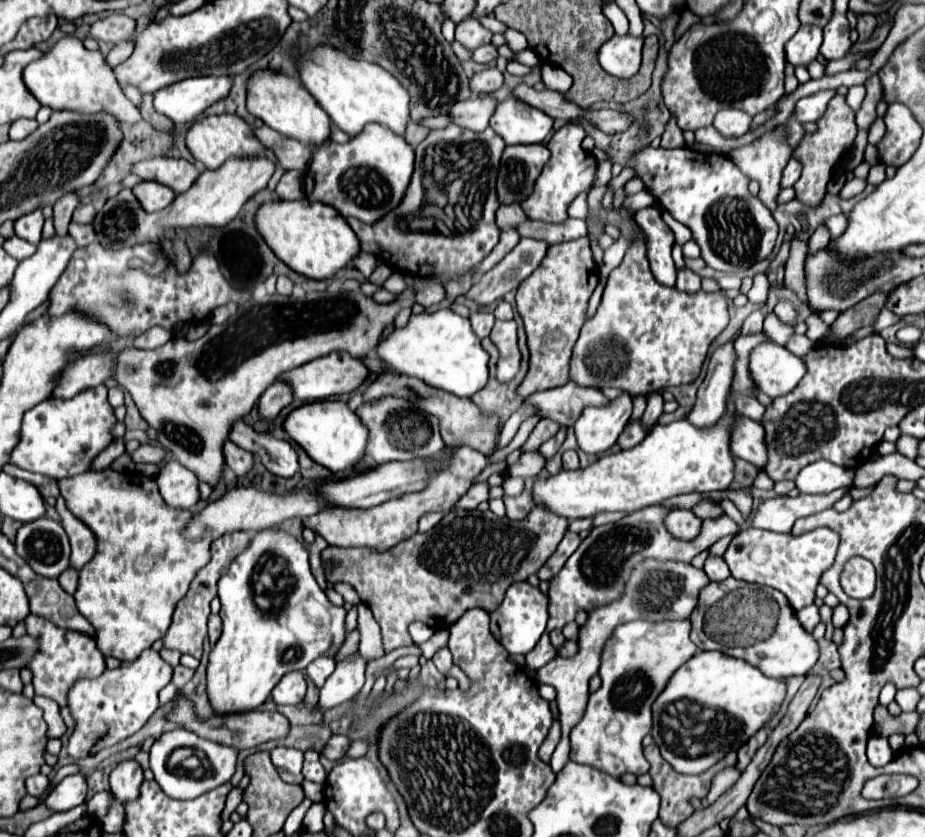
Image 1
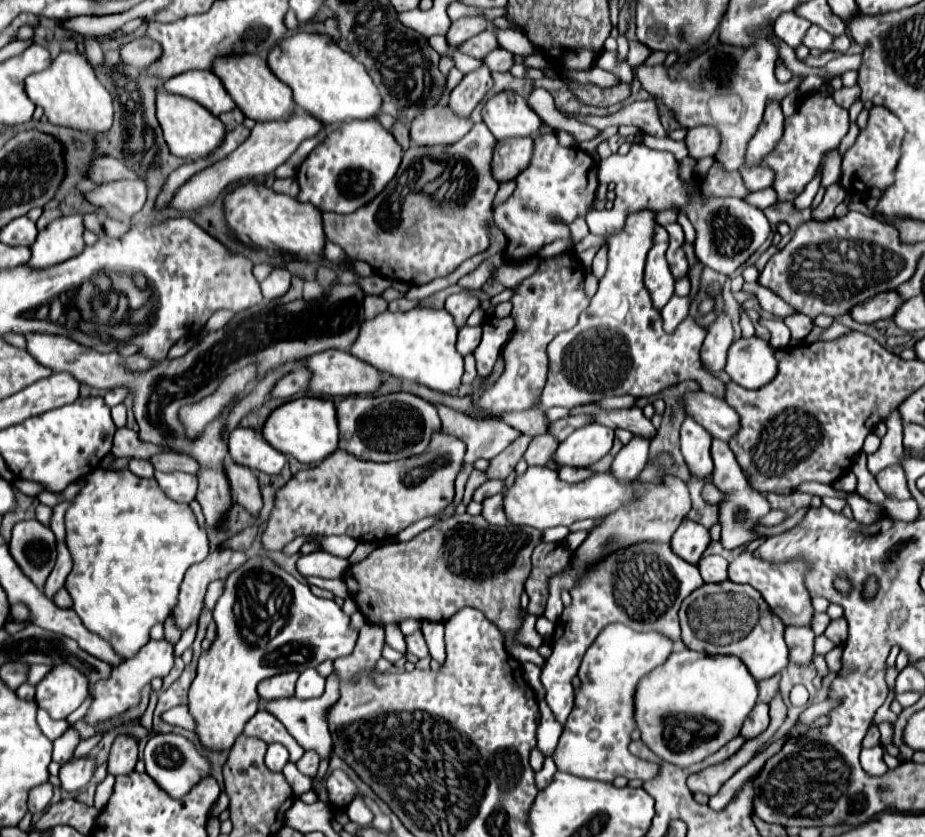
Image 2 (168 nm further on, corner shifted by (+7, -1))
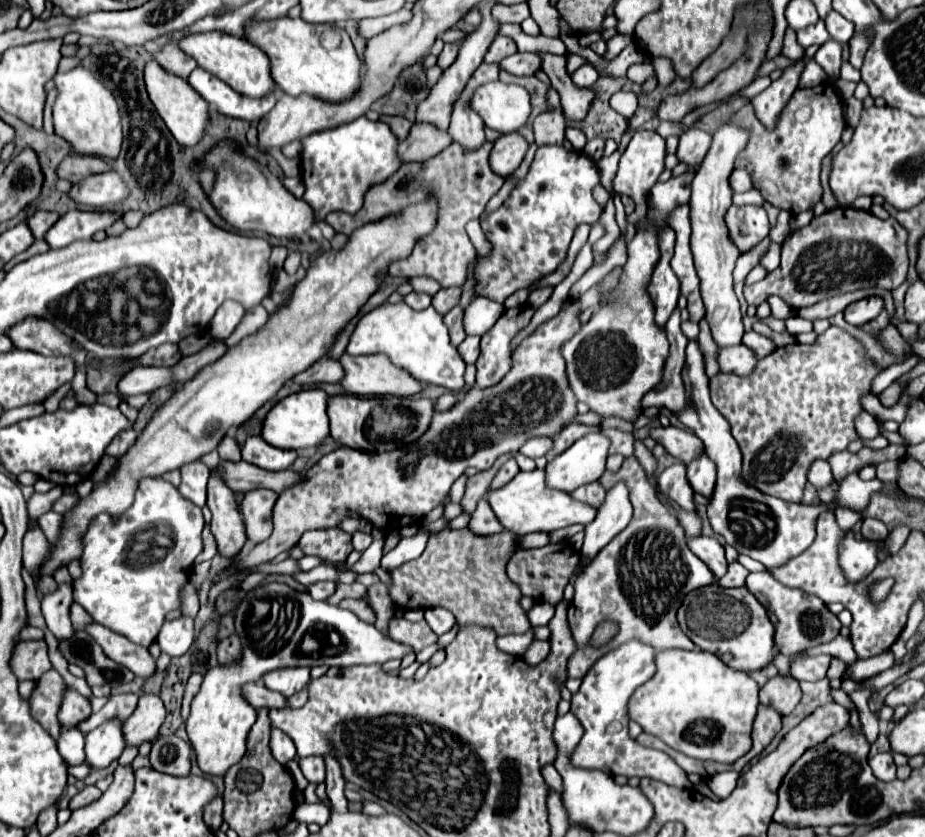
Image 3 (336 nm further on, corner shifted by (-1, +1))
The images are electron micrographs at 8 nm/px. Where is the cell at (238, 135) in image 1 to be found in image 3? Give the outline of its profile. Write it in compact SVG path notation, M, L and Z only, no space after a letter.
M149 62L145 66L145 82L147 82L147 92L151 102L155 104L159 116L163 118L163 122L167 124L175 140L181 146L199 144L209 124L209 104L199 94L195 94L195 90L191 90L191 86L183 78L167 74L157 62Z

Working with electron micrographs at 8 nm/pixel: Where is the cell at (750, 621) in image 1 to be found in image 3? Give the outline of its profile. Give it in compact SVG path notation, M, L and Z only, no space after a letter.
M715 584L689 592L679 608L679 624L697 648L713 652L727 666L743 672L763 670L779 656L775 642L775 626L767 616L767 608L745 588L721 588Z

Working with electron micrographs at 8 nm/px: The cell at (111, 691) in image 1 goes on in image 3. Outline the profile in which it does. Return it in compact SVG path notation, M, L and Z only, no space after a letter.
M177 618L171 622L165 622L159 636L157 636L157 644L161 648L161 652L169 654L171 658L179 658L183 656L189 646L193 644L193 618Z

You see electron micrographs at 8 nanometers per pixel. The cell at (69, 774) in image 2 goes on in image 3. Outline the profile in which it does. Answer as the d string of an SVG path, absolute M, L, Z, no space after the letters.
M105 722L85 736L85 762L91 770L103 770L123 752L123 732L119 722Z

